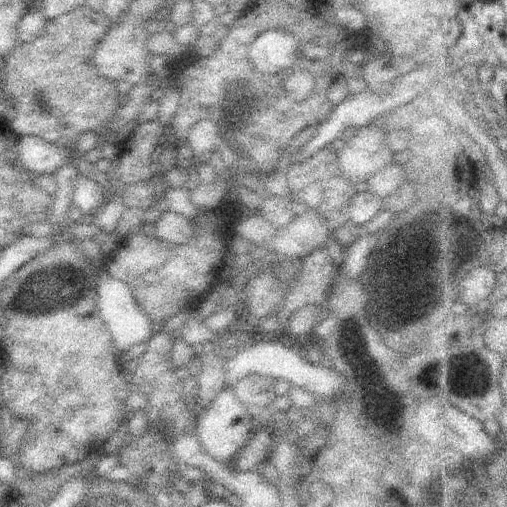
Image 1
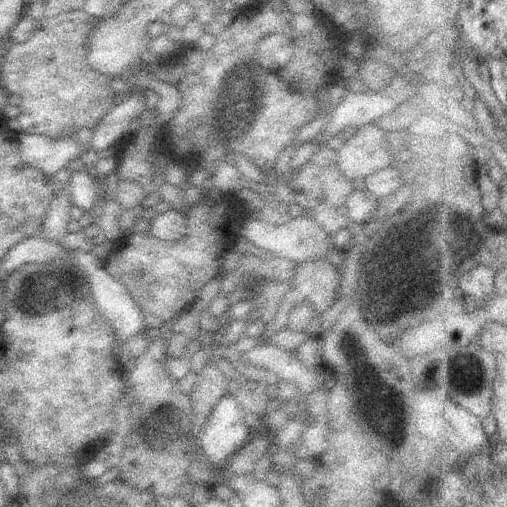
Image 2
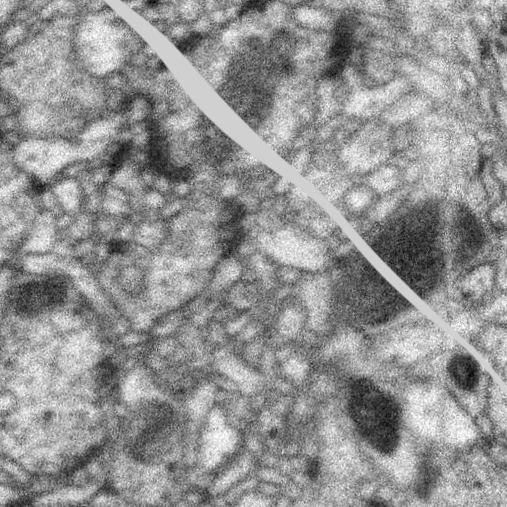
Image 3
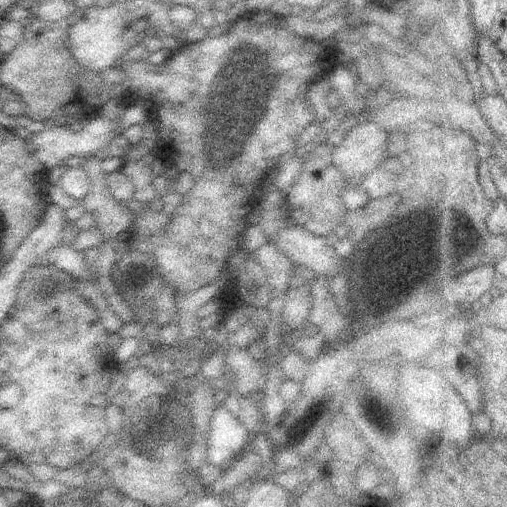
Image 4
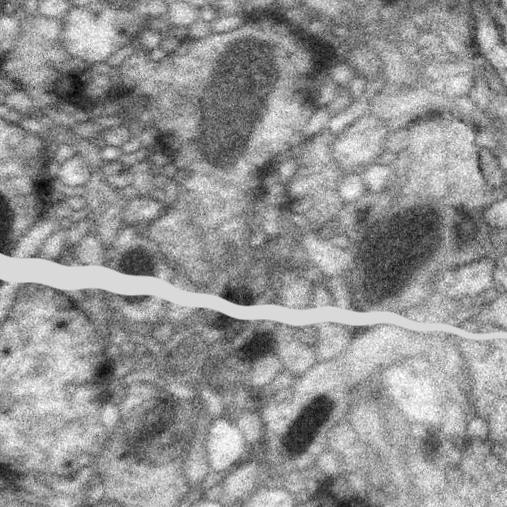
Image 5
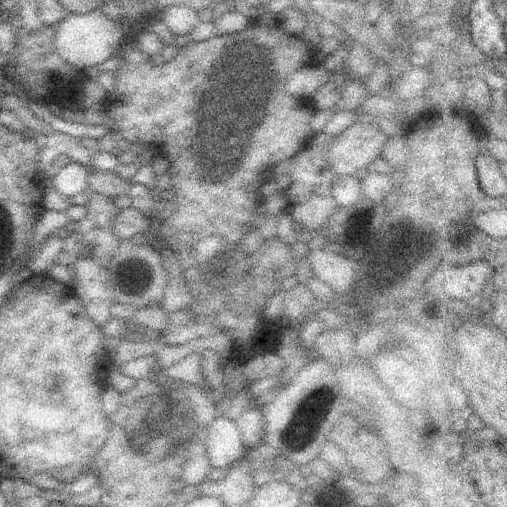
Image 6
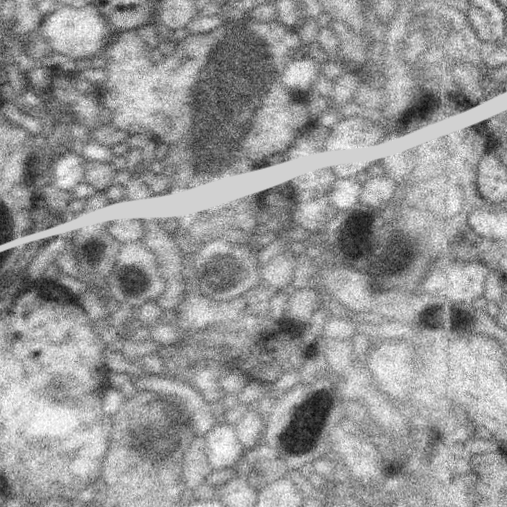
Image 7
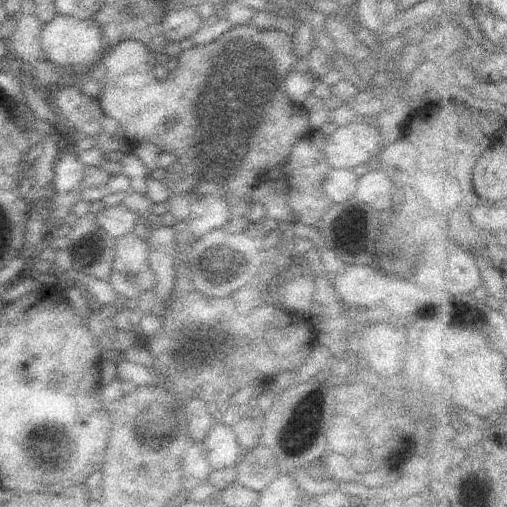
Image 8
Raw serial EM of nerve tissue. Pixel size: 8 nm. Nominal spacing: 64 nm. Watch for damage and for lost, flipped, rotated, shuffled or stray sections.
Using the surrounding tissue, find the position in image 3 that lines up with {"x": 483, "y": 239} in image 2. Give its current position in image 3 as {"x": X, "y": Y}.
{"x": 486, "y": 236}

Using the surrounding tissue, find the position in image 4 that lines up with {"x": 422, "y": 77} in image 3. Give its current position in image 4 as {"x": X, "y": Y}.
{"x": 416, "y": 83}

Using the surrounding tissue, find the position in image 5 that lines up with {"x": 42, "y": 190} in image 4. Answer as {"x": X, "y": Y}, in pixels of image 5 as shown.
{"x": 43, "y": 181}

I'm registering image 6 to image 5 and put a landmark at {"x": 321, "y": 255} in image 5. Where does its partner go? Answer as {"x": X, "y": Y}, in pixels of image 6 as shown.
{"x": 320, "y": 262}

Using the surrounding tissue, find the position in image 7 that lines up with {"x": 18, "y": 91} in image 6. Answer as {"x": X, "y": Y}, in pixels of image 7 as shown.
{"x": 15, "y": 83}

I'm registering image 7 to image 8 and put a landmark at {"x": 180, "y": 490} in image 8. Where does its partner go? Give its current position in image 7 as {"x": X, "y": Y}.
{"x": 181, "y": 493}

